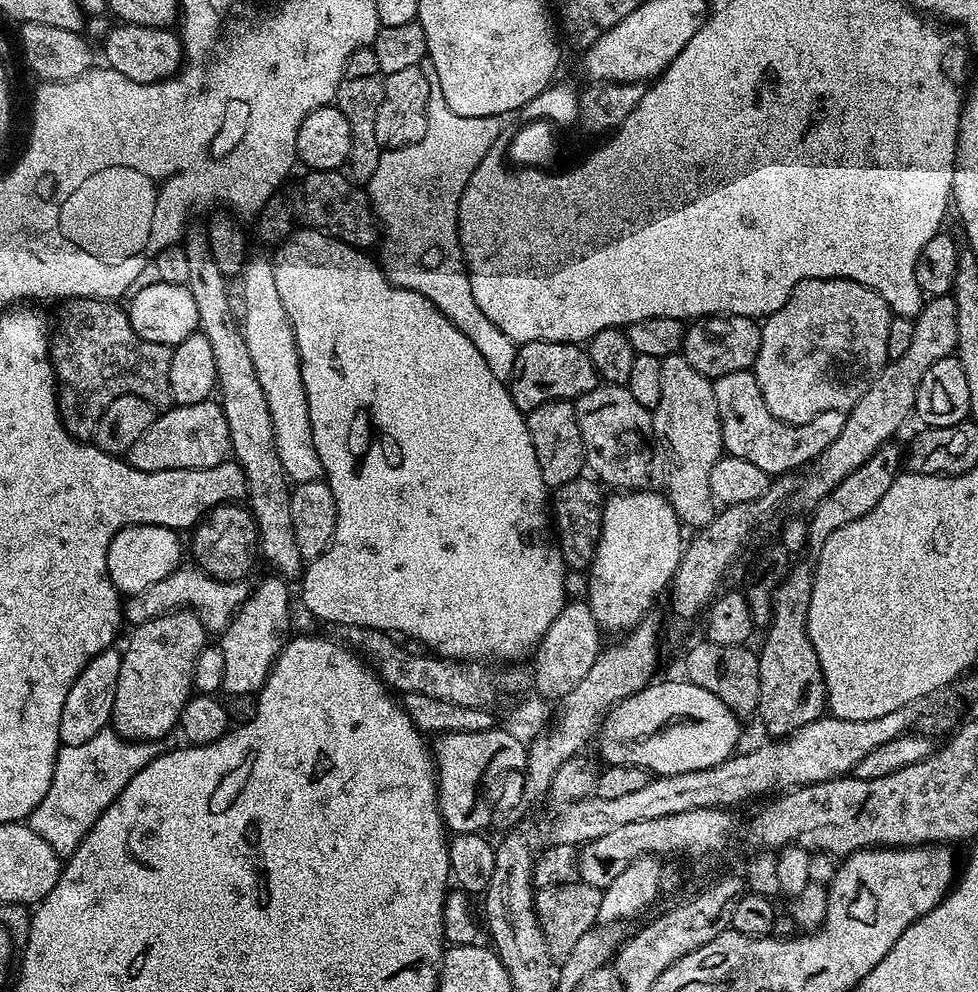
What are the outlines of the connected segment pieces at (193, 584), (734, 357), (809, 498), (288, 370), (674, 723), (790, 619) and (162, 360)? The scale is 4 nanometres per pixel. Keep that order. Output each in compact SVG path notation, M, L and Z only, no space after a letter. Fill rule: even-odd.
M181 566L175 568L166 578L146 586L146 590L138 590L131 593L123 601L122 616L129 625L145 624L159 616L167 616L169 612L187 610L194 612L196 617L202 621L209 633L219 634L232 621L234 614L244 605L250 588L243 579L222 581L212 576L197 566Z
M708 316L687 325L682 354L698 374L714 381L722 374L749 370L755 365L760 349L761 325L751 316Z
M951 295L933 296L924 305L924 309L914 318L914 338L910 338L910 346L906 354L897 360L889 360L874 378L874 382L858 398L858 402L848 410L844 427L837 438L819 455L808 476L799 481L792 503L800 510L811 511L838 486L842 478L852 473L868 461L883 444L889 443L898 428L908 416L912 416L916 407L918 382L922 382L922 374L934 366L942 358L953 355L958 342L958 314L956 303Z
M249 259L246 264L247 276L248 301L244 304L242 327L246 350L250 350L258 382L262 382L262 390L266 394L266 406L270 406L278 458L281 459L282 470L293 485L314 482L323 477L324 471L318 450L314 450L310 410L306 406L306 390L302 386L302 370L292 319L286 314L286 306L282 306L282 297L278 294L278 285L272 273L272 260Z
M679 679L653 682L605 713L598 727L599 759L604 759L605 765L629 764L656 776L673 776L732 759L740 740L741 721L710 690Z
M793 563L784 574L784 580L776 588L772 596L772 621L763 633L764 645L758 648L760 658L760 707L758 717L772 738L791 736L802 726L819 720L825 715L828 695L824 685L824 675L818 662L814 646L808 637L808 611L810 610L810 594L812 593L812 577L814 568L811 563Z
M72 298L61 304L64 305L60 308L60 321L54 324L54 331L50 336L50 355L52 368L56 371L56 405L60 411L60 421L72 437L85 442L91 441L94 430L98 426L98 418L102 418L102 410L106 410L106 406L110 406L110 402L114 402L114 398L119 396L137 396L146 402L150 402L152 407L157 410L167 410L173 407L174 401L170 394L170 358L172 357L172 348L169 345L159 344L158 342L146 342L142 338L138 338L138 334L134 334L134 326L130 326L130 318L127 311L119 303L111 300Z

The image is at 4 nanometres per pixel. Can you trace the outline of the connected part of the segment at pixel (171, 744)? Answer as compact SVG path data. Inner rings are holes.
M111 727L101 730L90 738L90 742L82 742L82 746L63 746L56 754L54 762L54 778L50 782L50 790L46 790L46 798L38 802L36 809L28 815L26 821L29 828L44 838L52 849L62 858L71 856L82 838L98 822L100 815L126 790L126 782L142 770L142 766L150 766L154 758L185 747L186 741L178 730L167 732L157 740L123 740Z

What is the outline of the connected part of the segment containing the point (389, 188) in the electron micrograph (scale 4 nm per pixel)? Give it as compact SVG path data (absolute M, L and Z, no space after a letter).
M425 59L420 65L422 74L426 74L426 82L430 82L430 102L428 103L428 125L426 134L418 142L405 148L389 148L381 151L378 170L368 180L366 191L372 201L372 210L377 221L382 225L382 243L379 245L378 263L384 269L392 283L399 288L409 288L434 305L474 346L478 346L478 354L486 358L486 366L490 366L490 374L505 382L511 381L514 370L517 344L474 302L474 290L470 290L468 270L464 267L464 251L460 249L458 234L458 206L462 202L462 190L466 190L466 182L470 182L470 174L478 170L478 162L486 158L486 154L497 143L500 136L499 116L483 116L482 118L466 118L462 114L454 114L450 106L446 106L446 98L442 98L442 86L438 86L438 70L434 70L434 62Z

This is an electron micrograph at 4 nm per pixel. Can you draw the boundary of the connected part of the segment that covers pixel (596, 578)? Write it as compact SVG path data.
M620 490L609 495L602 510L602 534L586 575L586 603L601 633L623 634L649 615L660 591L667 589L680 565L680 520L668 497L649 490Z

